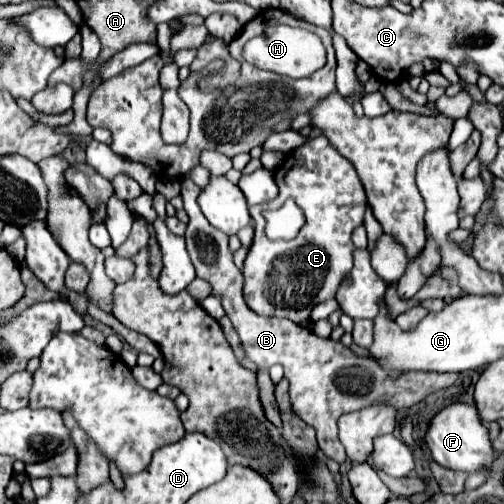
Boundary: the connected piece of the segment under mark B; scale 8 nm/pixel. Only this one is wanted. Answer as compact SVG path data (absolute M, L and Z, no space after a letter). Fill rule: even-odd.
M185 178L181 182L181 196L185 202L185 212L189 216L189 224L185 230L187 250L191 256L191 262L197 270L197 276L207 280L211 286L211 296L221 298L221 306L229 320L233 322L243 350L251 362L255 362L259 368L269 368L273 364L281 364L285 368L285 378L289 380L289 394L293 402L295 414L309 426L317 430L317 442L319 448L339 464L345 462L345 448L337 438L337 420L341 414L355 412L373 404L389 404L397 410L411 408L417 402L421 402L425 396L437 390L445 390L459 374L441 374L441 372L407 372L401 374L397 380L389 378L379 364L375 364L371 358L359 358L355 356L347 346L341 342L335 342L331 338L319 338L309 328L303 328L291 320L285 318L269 318L259 316L251 312L243 300L243 274L233 264L233 256L229 250L227 236L213 228L207 218L201 214L197 206L197 196L201 188Z

